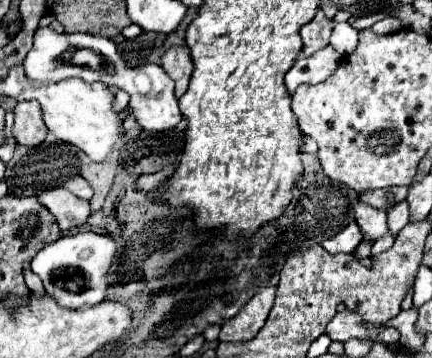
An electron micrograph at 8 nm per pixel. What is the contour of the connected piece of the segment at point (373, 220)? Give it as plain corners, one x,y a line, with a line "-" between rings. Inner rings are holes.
361,201
353,207
353,211
355,211
357,225
361,227
365,237
379,239
381,235
385,235
389,231
385,211
379,211
379,209
375,209
375,207
367,205
367,203
361,203

